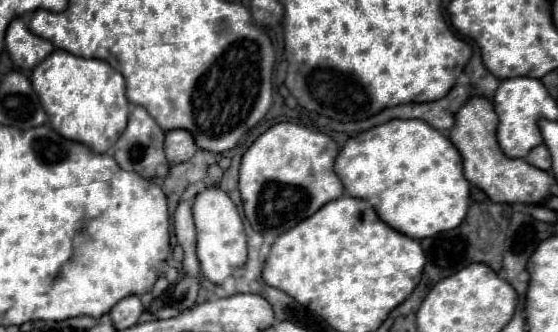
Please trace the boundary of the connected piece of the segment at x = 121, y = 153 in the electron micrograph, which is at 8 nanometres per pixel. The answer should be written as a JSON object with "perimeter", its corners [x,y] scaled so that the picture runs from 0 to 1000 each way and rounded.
{"perimeter":[[[244,319],[244,325],[233,337],[226,392],[219,398],[215,422],[211,422],[211,428],[204,434],[204,446],[201,446],[201,470],[208,476],[208,488],[211,488],[211,500],[215,500],[219,512],[240,512],[240,518],[247,518],[247,524],[258,530],[258,536],[297,530],[305,494],[301,494],[301,482],[297,482],[297,470],[294,470],[290,428],[294,428],[294,392],[276,367],[276,355],[272,355],[254,319]]]}

